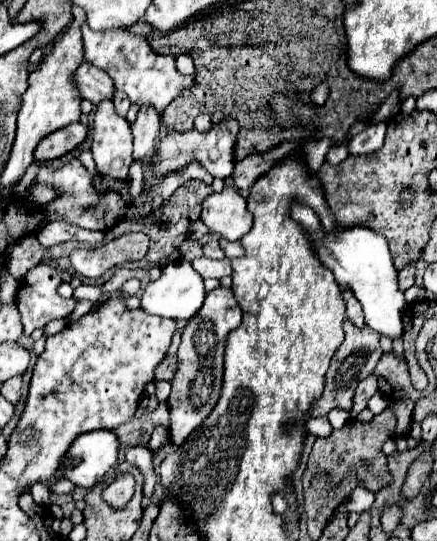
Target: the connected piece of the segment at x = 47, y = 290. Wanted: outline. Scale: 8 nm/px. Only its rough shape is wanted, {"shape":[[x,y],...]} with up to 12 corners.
{"shape":[[32,267],[16,295],[24,335],[68,317],[78,302],[60,297],[62,275]]}

